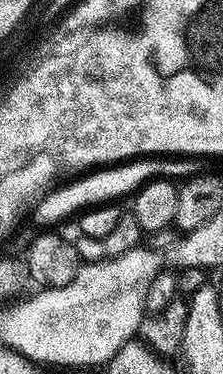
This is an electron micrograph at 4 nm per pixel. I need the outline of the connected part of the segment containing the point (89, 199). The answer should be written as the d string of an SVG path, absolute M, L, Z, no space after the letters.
M149 157L132 159L128 162L121 162L109 167L102 167L86 174L77 176L69 180L66 185L59 184L51 188L32 210L32 217L35 217L39 228L46 229L54 227L70 215L75 216L95 205L107 204L118 201L120 197L131 196L136 193L149 180L165 179L178 181L194 176L199 176L207 172L207 162L203 158L187 157Z

